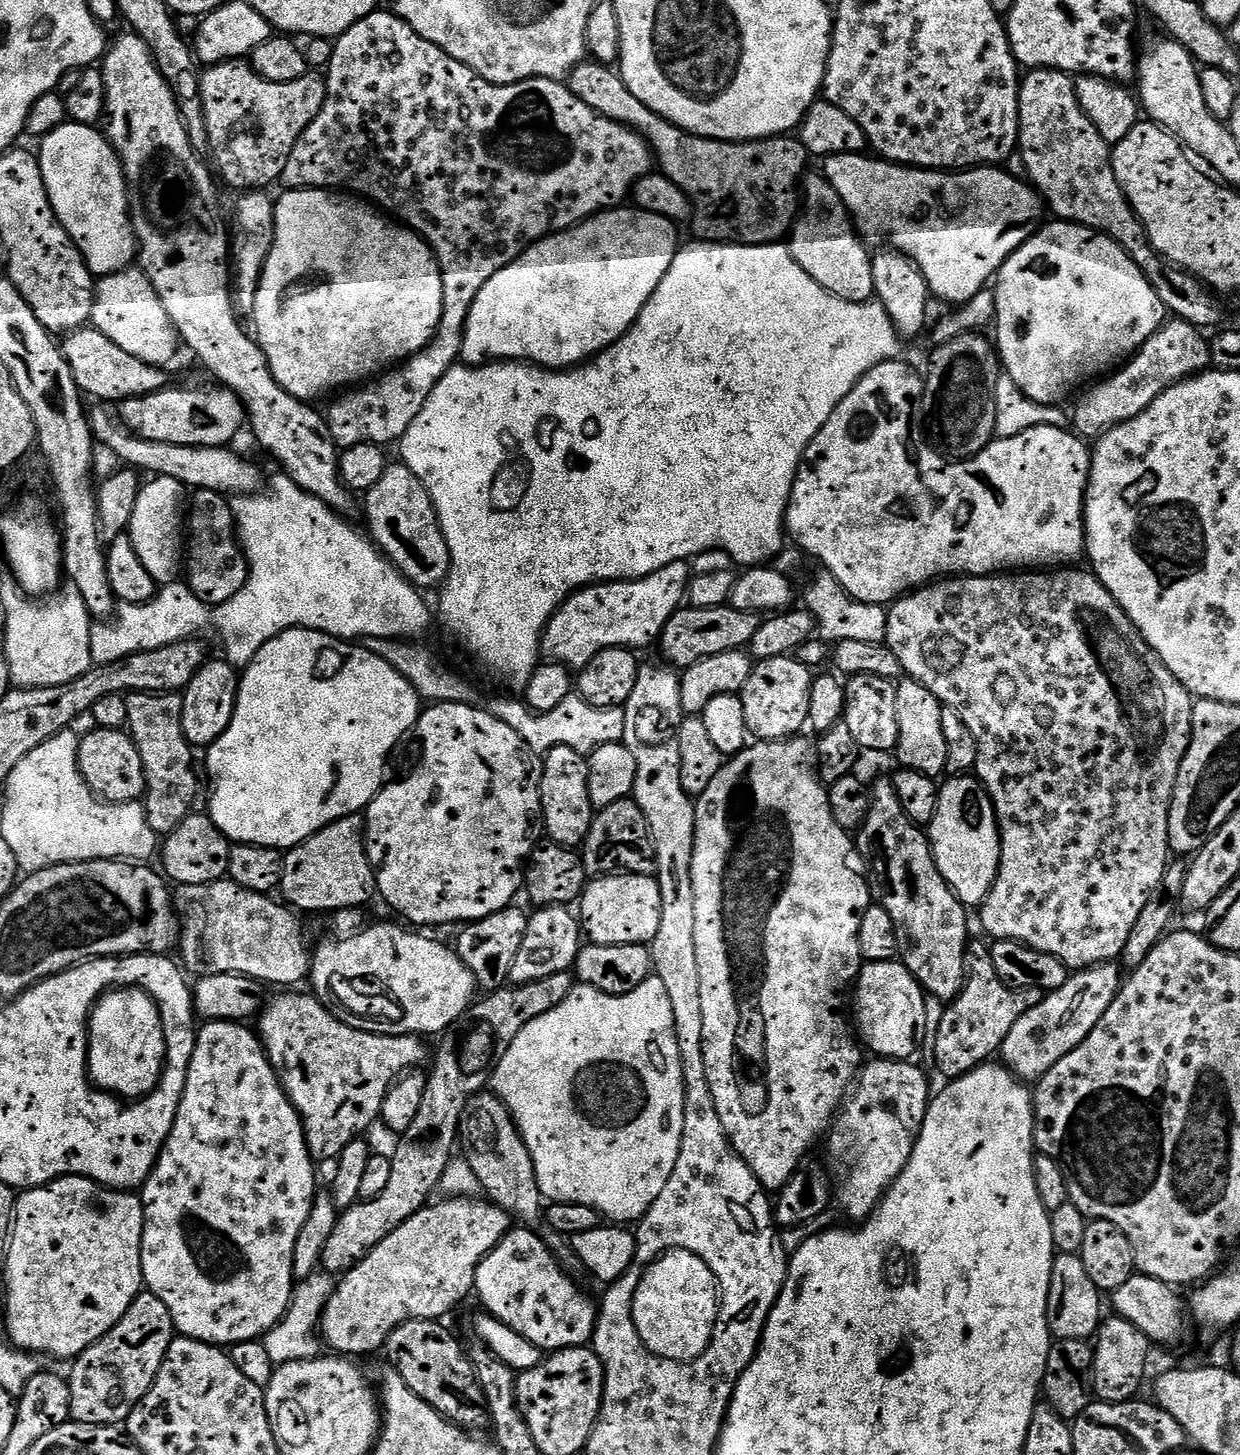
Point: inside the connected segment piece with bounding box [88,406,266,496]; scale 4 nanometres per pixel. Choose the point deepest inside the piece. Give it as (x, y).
(219, 469)

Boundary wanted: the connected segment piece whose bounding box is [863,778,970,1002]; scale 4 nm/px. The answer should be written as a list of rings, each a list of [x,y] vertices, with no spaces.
[[[880,778],[875,781],[880,787],[880,802],[870,804],[863,822],[880,824],[880,838],[886,842],[884,852],[888,860],[874,862],[866,869],[868,887],[872,889],[873,901],[881,904],[890,914],[894,922],[894,930],[898,938],[899,963],[911,972],[920,987],[924,989],[929,997],[943,1002],[955,1000],[957,994],[962,990],[964,977],[966,975],[966,957],[968,954],[968,912],[969,909],[961,904],[960,899],[952,893],[952,888],[942,878],[942,874],[936,865],[936,859],[932,857],[932,845],[923,827],[912,823],[912,819],[902,810],[902,802],[898,802],[898,792],[894,790],[891,779]]]

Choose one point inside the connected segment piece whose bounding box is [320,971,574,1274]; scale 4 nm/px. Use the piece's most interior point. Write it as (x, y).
(470, 1050)

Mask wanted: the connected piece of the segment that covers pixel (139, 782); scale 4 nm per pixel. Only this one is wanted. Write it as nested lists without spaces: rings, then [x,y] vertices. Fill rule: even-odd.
[[[93,727],[91,731],[80,736],[78,766],[92,793],[110,804],[131,804],[139,801],[144,794],[146,774],[131,735],[118,728]]]

